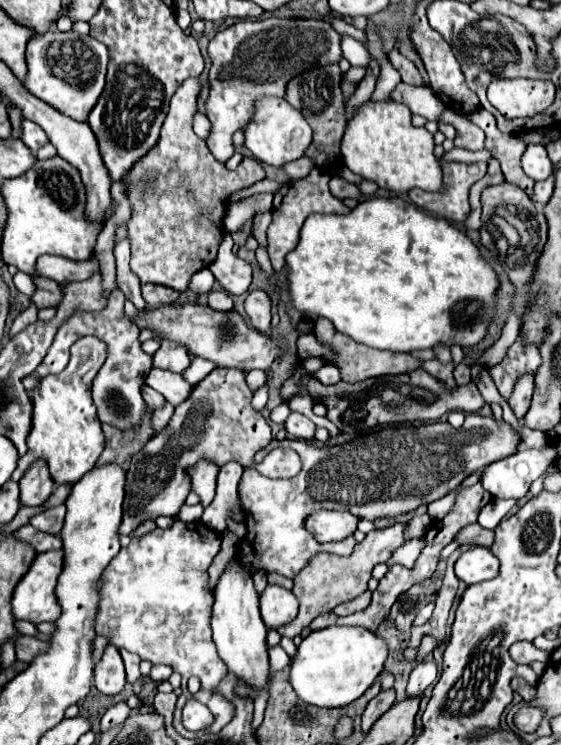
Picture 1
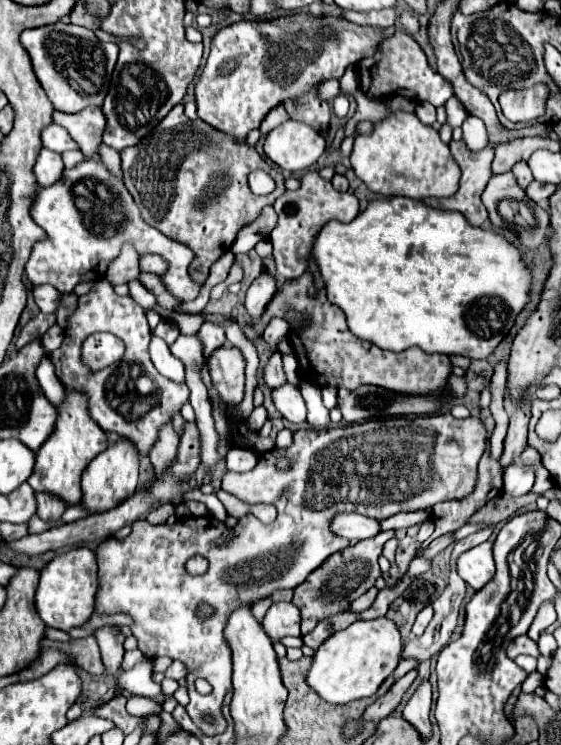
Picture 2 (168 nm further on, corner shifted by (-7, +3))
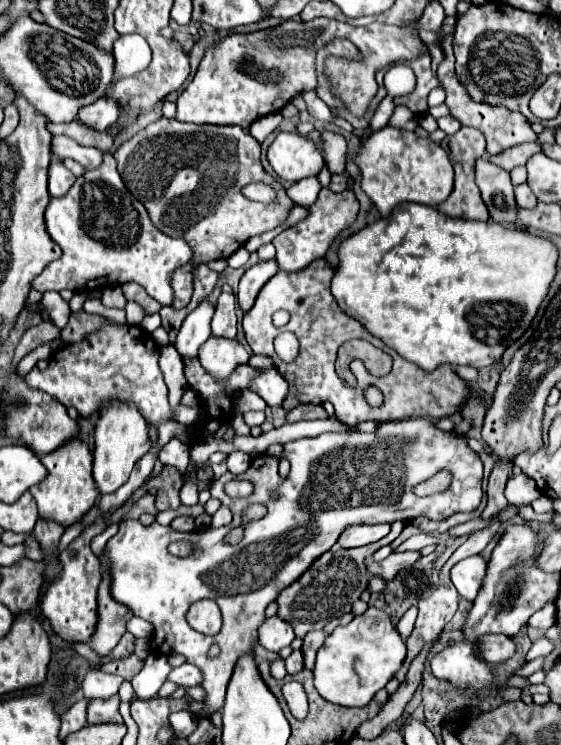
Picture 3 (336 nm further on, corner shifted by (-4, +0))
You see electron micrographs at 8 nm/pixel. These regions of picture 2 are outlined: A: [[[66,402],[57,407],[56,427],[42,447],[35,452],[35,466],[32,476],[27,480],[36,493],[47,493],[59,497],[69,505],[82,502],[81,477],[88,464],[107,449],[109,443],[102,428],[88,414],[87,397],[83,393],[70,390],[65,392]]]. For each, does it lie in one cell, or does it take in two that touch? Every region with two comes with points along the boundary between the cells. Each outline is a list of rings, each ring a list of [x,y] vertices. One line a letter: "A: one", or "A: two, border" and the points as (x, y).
A: one

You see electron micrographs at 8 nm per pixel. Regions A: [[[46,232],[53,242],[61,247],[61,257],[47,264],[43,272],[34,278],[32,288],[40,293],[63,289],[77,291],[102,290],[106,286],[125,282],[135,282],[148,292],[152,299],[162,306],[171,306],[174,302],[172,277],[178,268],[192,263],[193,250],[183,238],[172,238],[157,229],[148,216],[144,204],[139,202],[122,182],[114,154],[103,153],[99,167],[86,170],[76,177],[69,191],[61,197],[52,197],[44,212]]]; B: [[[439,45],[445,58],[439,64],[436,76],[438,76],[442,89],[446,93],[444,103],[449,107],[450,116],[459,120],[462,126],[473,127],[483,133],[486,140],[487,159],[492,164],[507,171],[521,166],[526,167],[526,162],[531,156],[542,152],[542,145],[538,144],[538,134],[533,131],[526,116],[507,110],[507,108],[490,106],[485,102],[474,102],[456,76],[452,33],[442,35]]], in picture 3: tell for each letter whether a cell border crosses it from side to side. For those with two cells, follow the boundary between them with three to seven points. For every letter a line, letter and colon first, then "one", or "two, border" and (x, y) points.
A: one
B: two, border (537, 142), (518, 143), (507, 147), (503, 151), (488, 155)

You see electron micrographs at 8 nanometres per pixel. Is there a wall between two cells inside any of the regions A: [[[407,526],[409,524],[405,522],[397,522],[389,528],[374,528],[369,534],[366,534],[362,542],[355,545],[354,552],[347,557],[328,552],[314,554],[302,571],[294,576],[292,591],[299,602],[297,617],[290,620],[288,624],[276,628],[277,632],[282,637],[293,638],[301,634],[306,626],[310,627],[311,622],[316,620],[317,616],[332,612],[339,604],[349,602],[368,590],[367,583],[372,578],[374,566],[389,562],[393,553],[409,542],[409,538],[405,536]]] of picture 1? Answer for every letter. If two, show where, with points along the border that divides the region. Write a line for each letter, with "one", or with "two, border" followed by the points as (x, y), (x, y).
A: one

